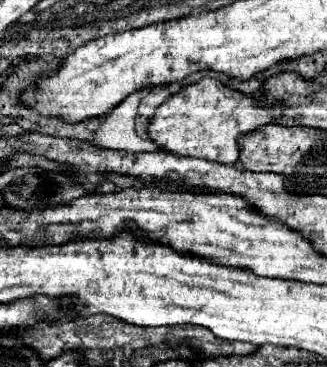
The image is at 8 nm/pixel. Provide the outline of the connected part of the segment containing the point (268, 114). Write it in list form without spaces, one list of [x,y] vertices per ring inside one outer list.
[[[202,78],[198,82],[186,84],[178,94],[172,94],[164,104],[160,104],[148,124],[150,140],[160,148],[176,156],[204,158],[220,164],[234,164],[238,158],[236,136],[256,130],[262,124],[270,124],[282,114],[284,106],[258,108],[254,96],[244,96],[224,88],[220,80]]]

